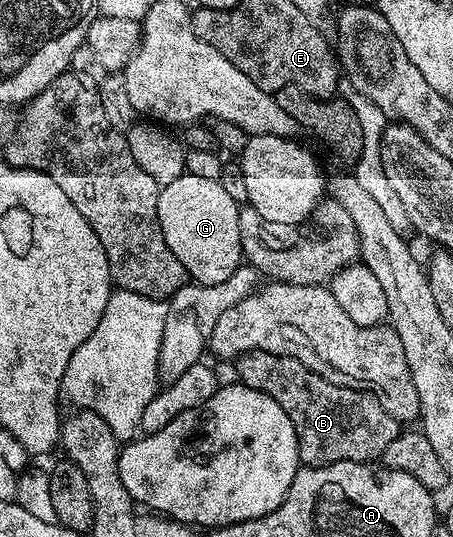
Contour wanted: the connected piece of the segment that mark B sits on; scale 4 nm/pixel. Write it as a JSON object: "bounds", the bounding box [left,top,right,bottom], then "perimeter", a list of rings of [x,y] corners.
{"bounds":[235,350,402,466],"perimeter":[[[251,350],[235,359],[236,374],[243,385],[254,388],[258,392],[266,392],[266,396],[274,396],[278,404],[282,404],[282,412],[290,416],[290,424],[294,424],[294,432],[300,441],[300,461],[304,466],[329,466],[339,462],[376,462],[383,459],[386,448],[394,444],[394,440],[402,433],[401,423],[397,422],[390,412],[380,407],[380,403],[371,394],[335,386],[330,380],[318,376],[306,364],[294,360],[290,356],[271,354],[261,350]]]}

